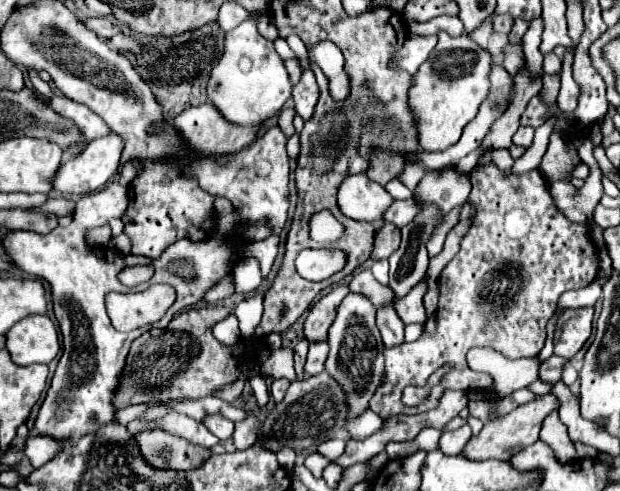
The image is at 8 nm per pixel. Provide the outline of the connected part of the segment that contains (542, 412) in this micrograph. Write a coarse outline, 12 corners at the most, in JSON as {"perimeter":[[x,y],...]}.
{"perimeter":[[553,393],[485,423],[463,455],[509,461],[559,409]]}

